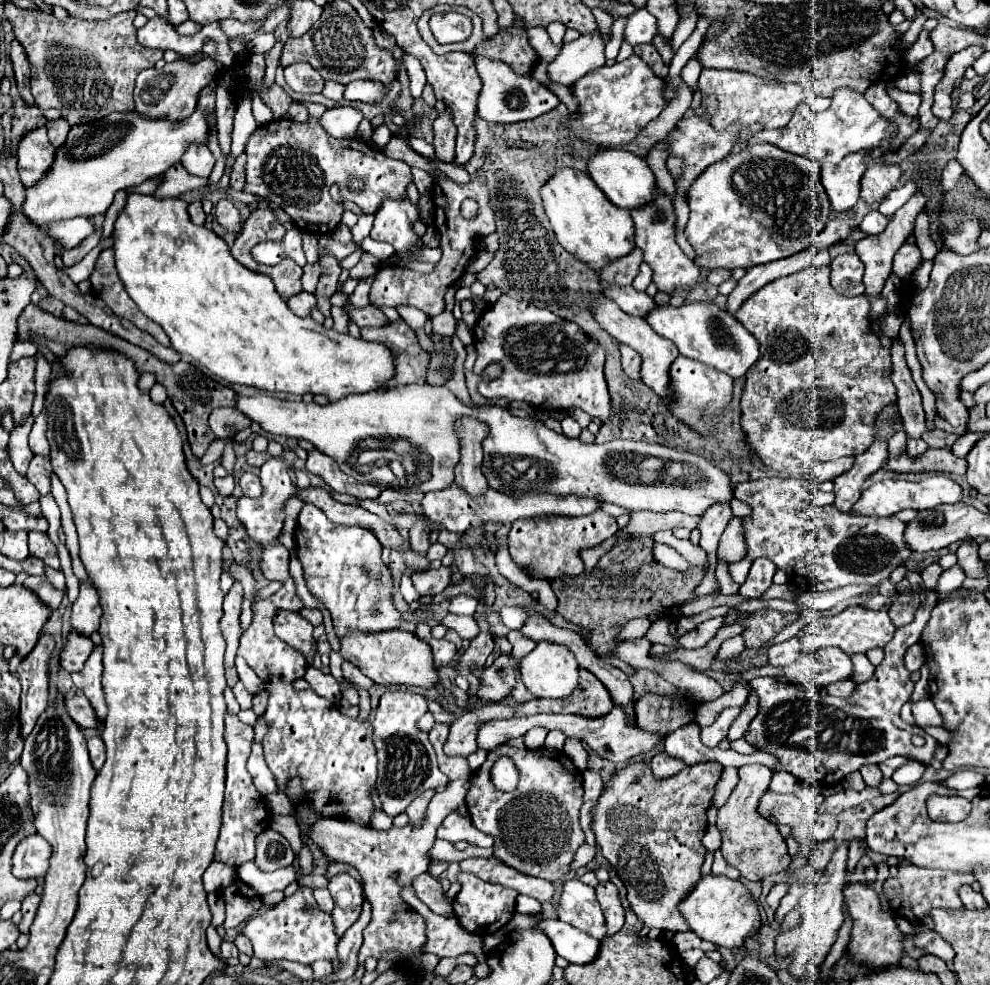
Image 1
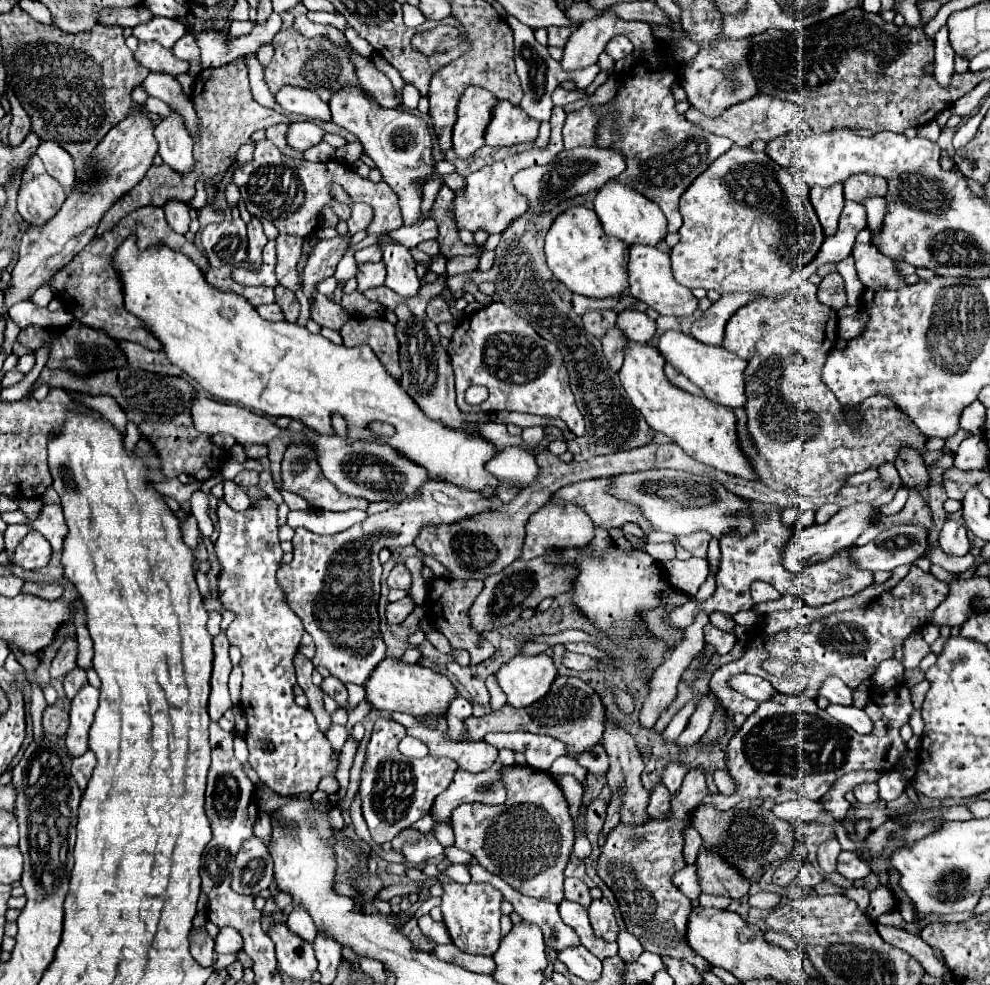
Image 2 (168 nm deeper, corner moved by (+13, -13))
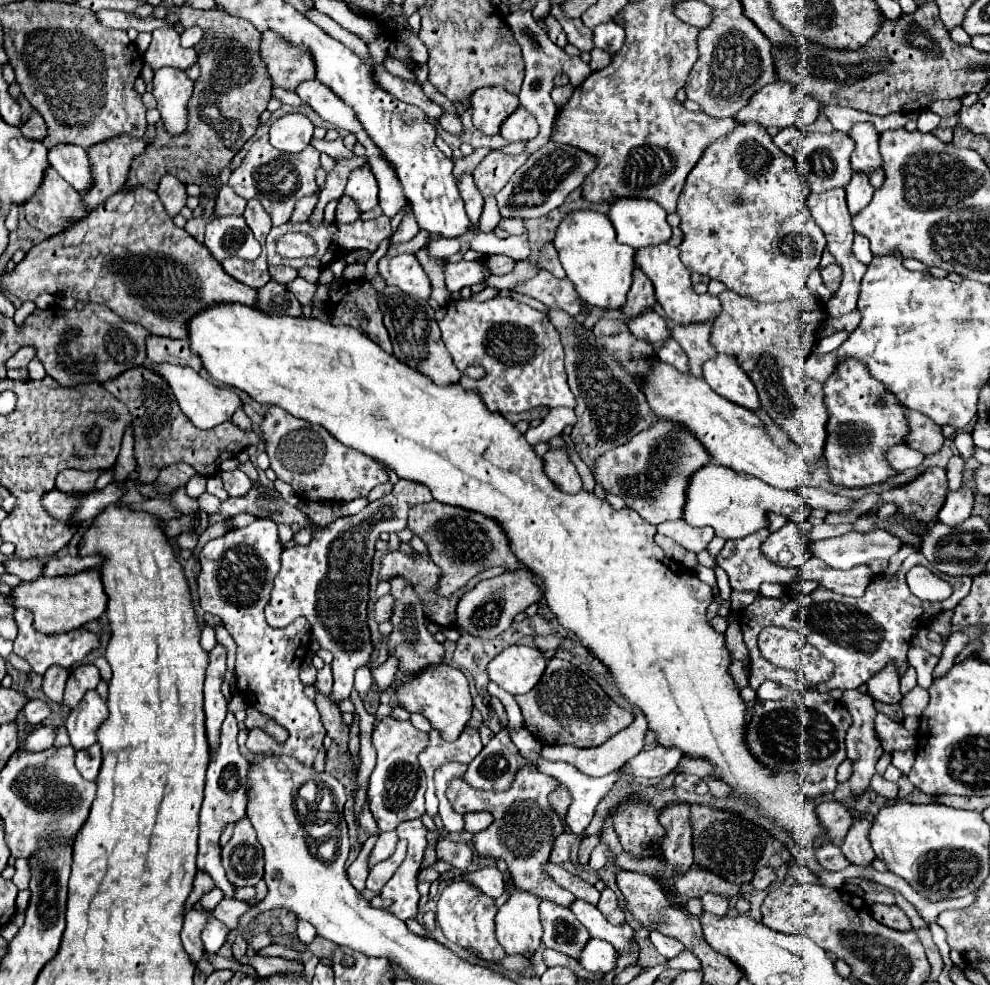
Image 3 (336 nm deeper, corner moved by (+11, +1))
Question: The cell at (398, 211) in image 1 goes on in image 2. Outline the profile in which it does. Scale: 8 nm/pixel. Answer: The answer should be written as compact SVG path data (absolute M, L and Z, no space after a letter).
M383 236L379 244L383 246L383 262L387 266L385 286L403 298L415 298L421 284L415 274L415 260L411 258L409 250L401 244L393 244L389 236Z

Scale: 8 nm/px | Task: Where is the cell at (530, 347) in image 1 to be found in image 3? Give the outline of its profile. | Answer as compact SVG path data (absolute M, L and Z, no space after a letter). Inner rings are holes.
M497 294L485 302L449 302L447 316L439 322L441 338L461 370L459 384L481 396L491 412L525 412L535 406L575 408L577 400L567 384L559 332L535 308ZM469 366L485 368L481 380L465 374Z

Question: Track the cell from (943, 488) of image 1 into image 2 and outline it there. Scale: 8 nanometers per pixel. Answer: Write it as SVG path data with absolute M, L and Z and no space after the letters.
M853 504L849 508L839 510L835 516L831 516L831 520L827 524L813 524L805 530L799 530L793 534L793 538L789 538L789 542L785 544L783 556L781 556L781 564L785 566L785 570L799 574L801 570L805 570L805 566L811 566L813 562L823 562L823 558L831 558L833 554L841 552L845 546L851 546L855 542L855 538L873 526L871 516L875 514L875 510L869 504Z

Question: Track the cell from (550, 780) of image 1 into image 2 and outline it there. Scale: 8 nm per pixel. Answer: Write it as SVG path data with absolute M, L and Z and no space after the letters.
M531 766L503 770L507 802L503 806L461 804L451 814L455 846L469 852L485 870L503 878L525 896L553 904L563 900L563 870L573 850L573 820L559 784Z

